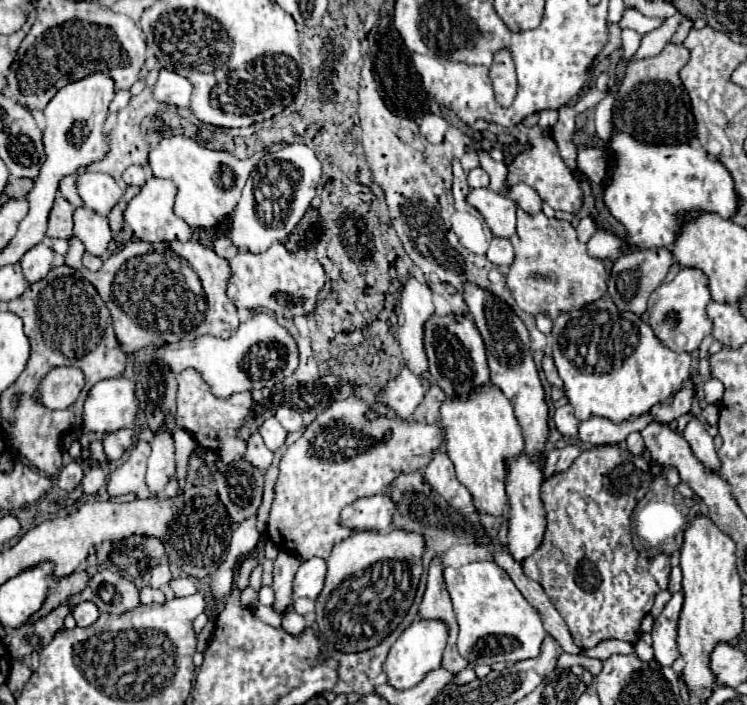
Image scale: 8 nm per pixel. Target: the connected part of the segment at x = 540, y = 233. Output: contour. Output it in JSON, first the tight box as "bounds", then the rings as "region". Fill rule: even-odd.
{"bounds":[506,208,608,320],"region":[[[518,208],[518,228],[510,242],[514,246],[516,260],[510,266],[506,280],[516,304],[524,312],[532,316],[544,314],[554,320],[562,312],[580,310],[590,302],[598,302],[608,296],[608,272],[602,260],[588,254],[586,244],[576,238],[576,228],[570,222],[548,218],[544,212],[530,216]]]}

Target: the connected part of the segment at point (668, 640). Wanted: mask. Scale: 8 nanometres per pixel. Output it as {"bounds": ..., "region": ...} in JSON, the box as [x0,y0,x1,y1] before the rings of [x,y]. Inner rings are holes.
{"bounds":[652,592,682,666],"region":[[[682,592],[672,594],[670,602],[664,606],[660,616],[654,620],[652,628],[652,648],[654,648],[654,658],[662,666],[670,666],[678,656],[678,644],[676,644],[676,628],[678,628],[678,618],[682,612]]]}

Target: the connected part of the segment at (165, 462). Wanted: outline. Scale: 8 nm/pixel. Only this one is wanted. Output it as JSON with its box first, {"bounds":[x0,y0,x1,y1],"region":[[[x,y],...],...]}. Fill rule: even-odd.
{"bounds":[146,424,174,492],"region":[[[162,424],[154,436],[152,442],[152,454],[148,458],[148,472],[146,472],[146,484],[152,492],[160,492],[168,478],[174,476],[174,440],[172,432]]]}

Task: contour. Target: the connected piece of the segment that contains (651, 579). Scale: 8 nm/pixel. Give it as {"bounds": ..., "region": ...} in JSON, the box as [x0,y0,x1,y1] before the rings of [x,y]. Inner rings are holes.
{"bounds":[522,446,670,648],"region":[[[594,446],[584,450],[574,464],[562,472],[544,480],[542,502],[546,508],[546,534],[542,546],[522,562],[524,574],[538,582],[556,610],[568,624],[572,638],[582,648],[594,648],[598,642],[616,638],[636,644],[640,636],[640,622],[652,610],[654,596],[668,588],[670,558],[658,554],[650,558],[644,568],[638,566],[638,552],[630,540],[630,514],[636,506],[636,492],[640,486],[640,472],[626,458],[618,446]]]}

